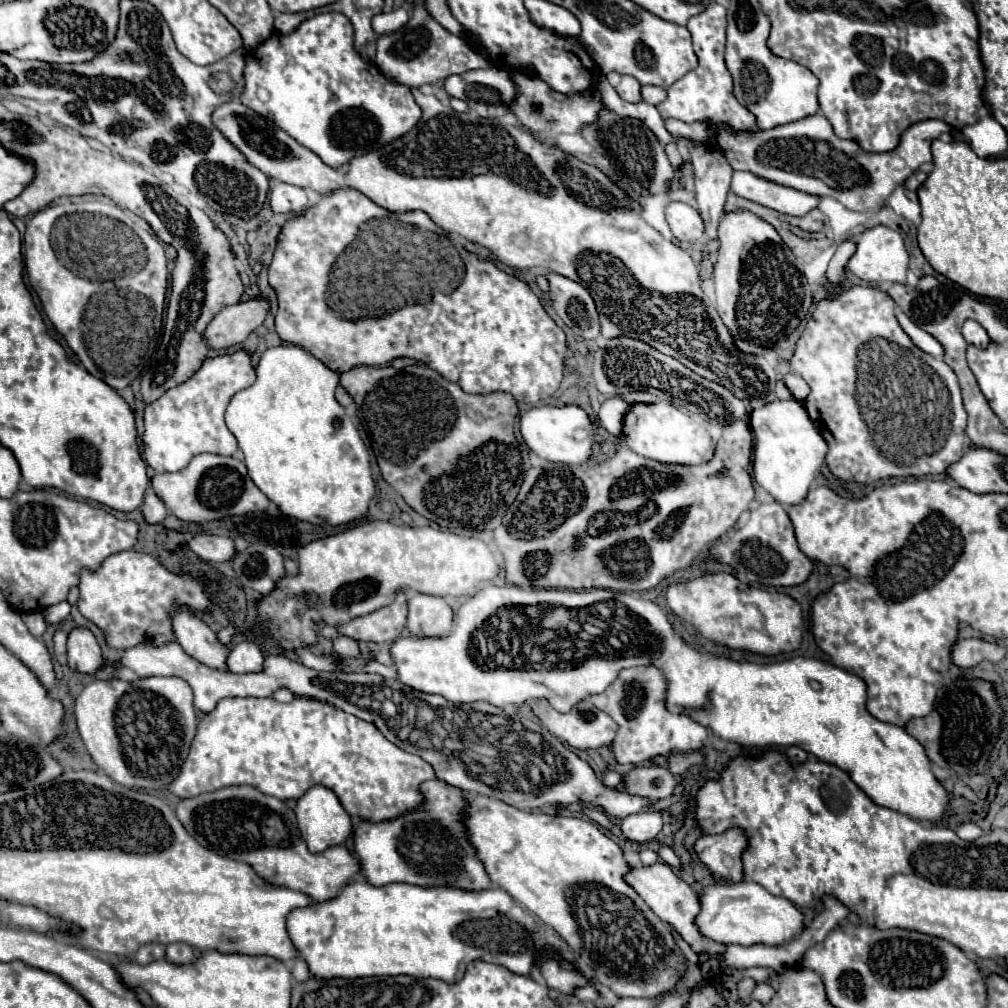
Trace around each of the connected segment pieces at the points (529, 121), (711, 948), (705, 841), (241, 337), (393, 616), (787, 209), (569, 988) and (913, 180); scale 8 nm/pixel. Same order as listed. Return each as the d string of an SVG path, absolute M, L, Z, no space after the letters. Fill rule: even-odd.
M512 73L514 81L518 81L518 89L522 89L522 105L518 105L518 109L514 109L514 115L528 125L534 133L540 135L558 135L558 133L580 133L584 125L592 125L598 121L598 113L606 107L602 103L602 95L600 91L584 91L584 93L558 93L554 91L546 81L542 81L538 75L524 75L524 73ZM530 101L538 101L542 105L542 113L530 113L530 109L526 109L526 105L530 105Z
M654 863L650 867L644 865L630 865L628 873L624 875L624 881L646 901L646 905L666 923L674 925L674 929L684 937L684 941L690 943L690 947L696 953L706 951L710 955L710 961L706 961L704 967L716 971L718 969L718 957L724 953L724 945L718 945L716 941L706 941L706 937L702 937L698 933L698 929L694 929L694 917L698 915L698 899L694 897L694 891L690 889L690 885L686 881L682 881L670 865L666 863Z
M730 827L720 835L704 835L696 841L694 849L700 861L716 875L732 881L740 881L742 873L742 853L748 847L748 837L740 827ZM732 857L732 871L730 871Z
M250 299L246 303L224 307L206 327L204 343L210 351L226 351L246 341L246 337L264 323L268 299Z
M400 593L392 605L362 617L354 617L348 623L336 625L336 629L340 635L352 637L356 641L386 643L400 637L402 629L406 627L406 613L406 595Z
M734 171L732 191L744 199L796 217L806 215L820 201L818 195L808 195L804 191L762 179L750 171Z
M546 961L538 971L546 985L562 995L570 995L578 985L586 985L586 977L582 973L570 969L570 965L558 965L558 961Z
M916 171L916 173L912 173L912 175L904 181L904 193L906 193L906 197L908 197L910 201L918 201L916 191L918 191L918 187L922 185L922 181L924 181L924 179L926 179L926 173Z

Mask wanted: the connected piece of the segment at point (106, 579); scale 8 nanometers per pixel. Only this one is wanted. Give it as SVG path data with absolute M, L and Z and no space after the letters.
M122 551L110 555L98 571L84 571L80 577L80 613L96 623L104 633L110 647L126 649L126 645L138 645L142 633L154 633L154 637L174 637L170 629L170 617L178 605L186 605L194 611L206 611L210 607L206 587L190 575L168 573L154 557L138 551Z

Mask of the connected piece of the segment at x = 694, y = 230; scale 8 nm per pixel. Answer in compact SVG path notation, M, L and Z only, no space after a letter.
M670 203L666 209L666 221L670 231L680 241L700 241L704 237L704 223L698 211L688 203Z

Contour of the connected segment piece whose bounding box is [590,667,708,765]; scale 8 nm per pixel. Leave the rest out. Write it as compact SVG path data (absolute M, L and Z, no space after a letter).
M654 667L624 669L618 675L618 679L610 685L610 689L606 689L606 693L600 693L598 697L590 697L590 701L598 709L610 713L610 717L614 717L614 721L618 723L618 733L616 733L616 739L612 743L618 763L632 763L632 765L636 765L636 763L650 761L650 759L654 759L658 755L670 755L672 751L694 751L694 749L700 749L706 743L708 729L698 725L692 717L668 713L666 707L664 707L664 697L666 697L666 679Z

